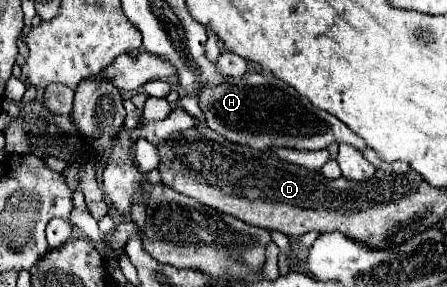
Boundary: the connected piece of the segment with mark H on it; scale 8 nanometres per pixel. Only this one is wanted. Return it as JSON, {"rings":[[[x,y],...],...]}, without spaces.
{"rings":[[[247,72],[239,78],[225,78],[225,82],[219,82],[215,88],[201,88],[197,100],[211,130],[219,132],[225,140],[245,144],[259,152],[269,148],[321,150],[331,142],[347,142],[357,150],[365,148],[365,142],[341,120],[315,108],[305,96],[271,74]]]}

